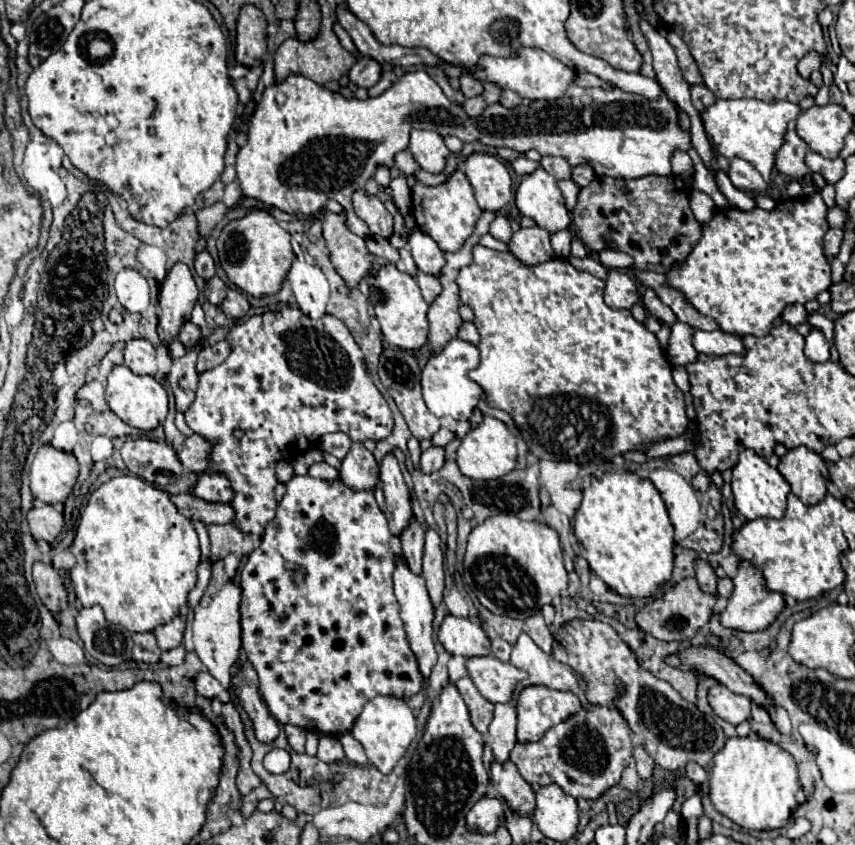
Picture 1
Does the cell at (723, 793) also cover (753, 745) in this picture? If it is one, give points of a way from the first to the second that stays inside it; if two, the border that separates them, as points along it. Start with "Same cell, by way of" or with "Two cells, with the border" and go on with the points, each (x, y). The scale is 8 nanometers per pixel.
Same cell, by way of (741, 769)

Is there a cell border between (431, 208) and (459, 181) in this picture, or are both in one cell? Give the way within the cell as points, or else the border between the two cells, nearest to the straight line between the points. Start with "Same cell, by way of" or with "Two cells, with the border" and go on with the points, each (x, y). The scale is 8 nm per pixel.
Same cell, by way of (439, 212)

